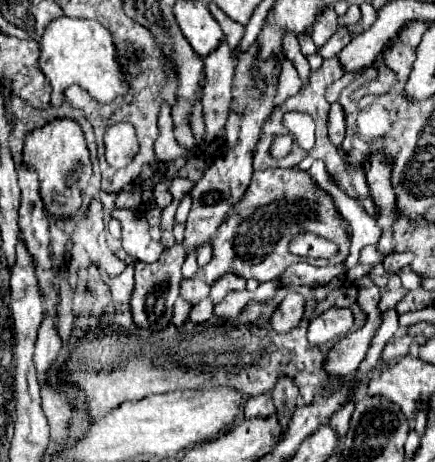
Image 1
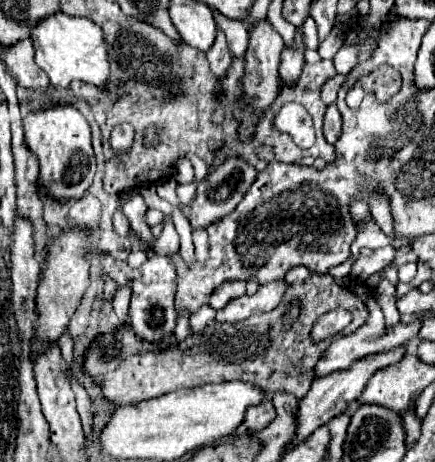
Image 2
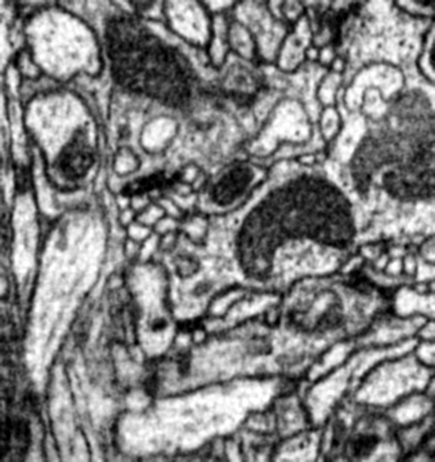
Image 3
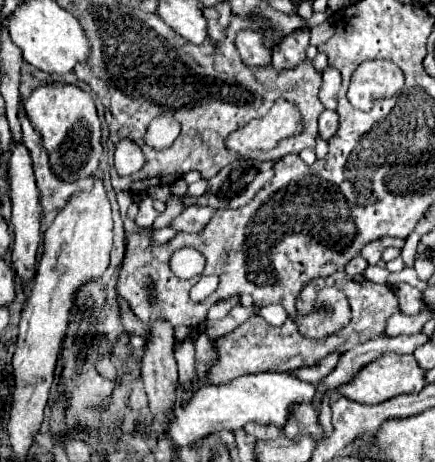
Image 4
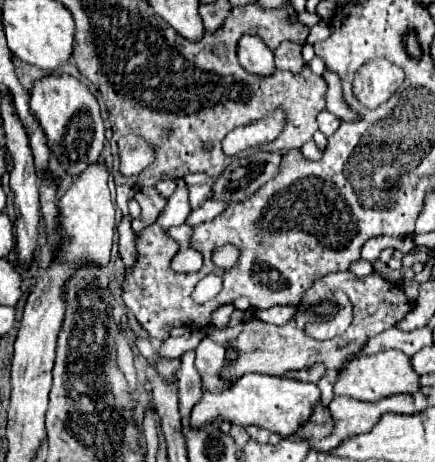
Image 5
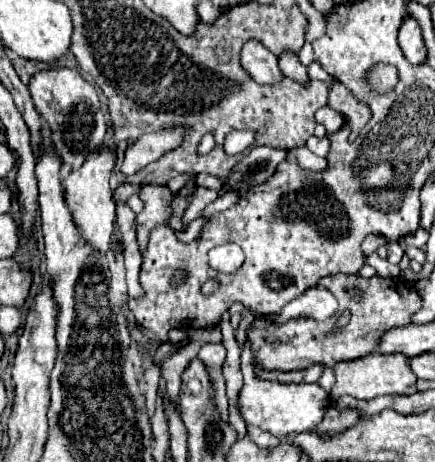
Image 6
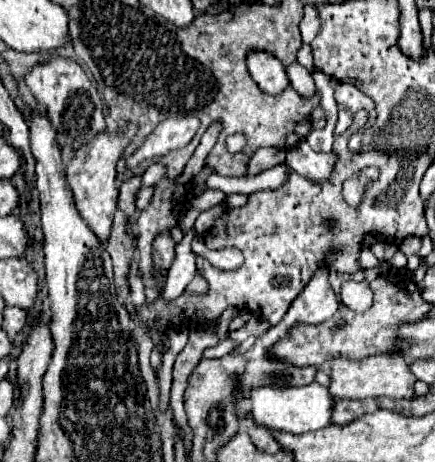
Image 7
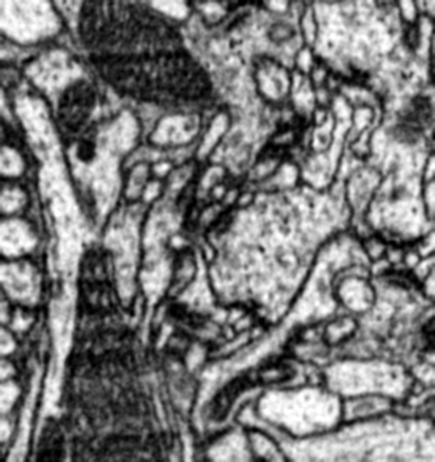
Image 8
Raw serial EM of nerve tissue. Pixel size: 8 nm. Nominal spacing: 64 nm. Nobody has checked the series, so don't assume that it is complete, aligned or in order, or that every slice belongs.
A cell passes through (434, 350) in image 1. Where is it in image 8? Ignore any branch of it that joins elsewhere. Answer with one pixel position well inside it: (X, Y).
(428, 375)

